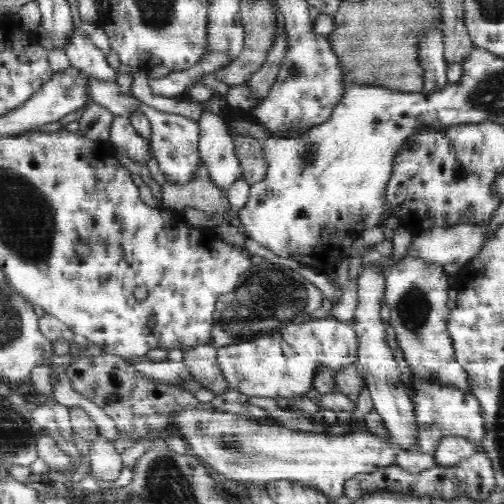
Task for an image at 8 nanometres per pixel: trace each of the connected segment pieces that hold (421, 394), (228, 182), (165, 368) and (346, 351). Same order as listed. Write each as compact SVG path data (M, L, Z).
M412 371L412 387L414 394L409 396L414 405L416 423L418 423L418 450L422 453L433 454L438 443L448 435L463 436L468 440L479 442L484 438L484 419L480 401L472 393L452 386L444 386L431 380L422 380Z
M203 110L198 121L200 127L199 155L212 182L226 190L242 178L234 141L222 116Z
M140 357L128 360L129 364L134 365L136 371L142 373L149 379L154 381L162 381L169 384L176 384L176 382L188 382L193 380L192 373L188 366L184 366L183 362L154 362L148 357Z
M313 315L306 321L285 324L279 331L260 336L253 342L244 342L217 348L218 367L232 390L249 397L273 398L288 407L298 396L306 396L312 388L312 380L320 366L334 371L358 360L359 338L352 324L332 316Z

